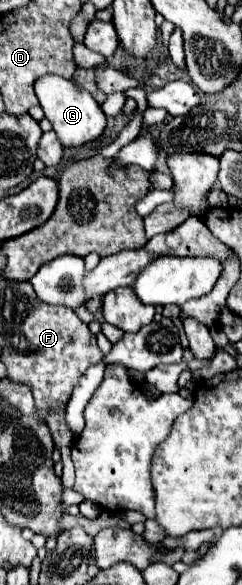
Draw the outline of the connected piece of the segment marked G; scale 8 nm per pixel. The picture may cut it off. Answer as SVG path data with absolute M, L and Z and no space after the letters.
M42 76L36 82L36 96L64 148L76 148L76 146L88 144L96 140L106 128L106 116L100 104L92 98L88 90L80 88L74 80L66 80L62 76Z

